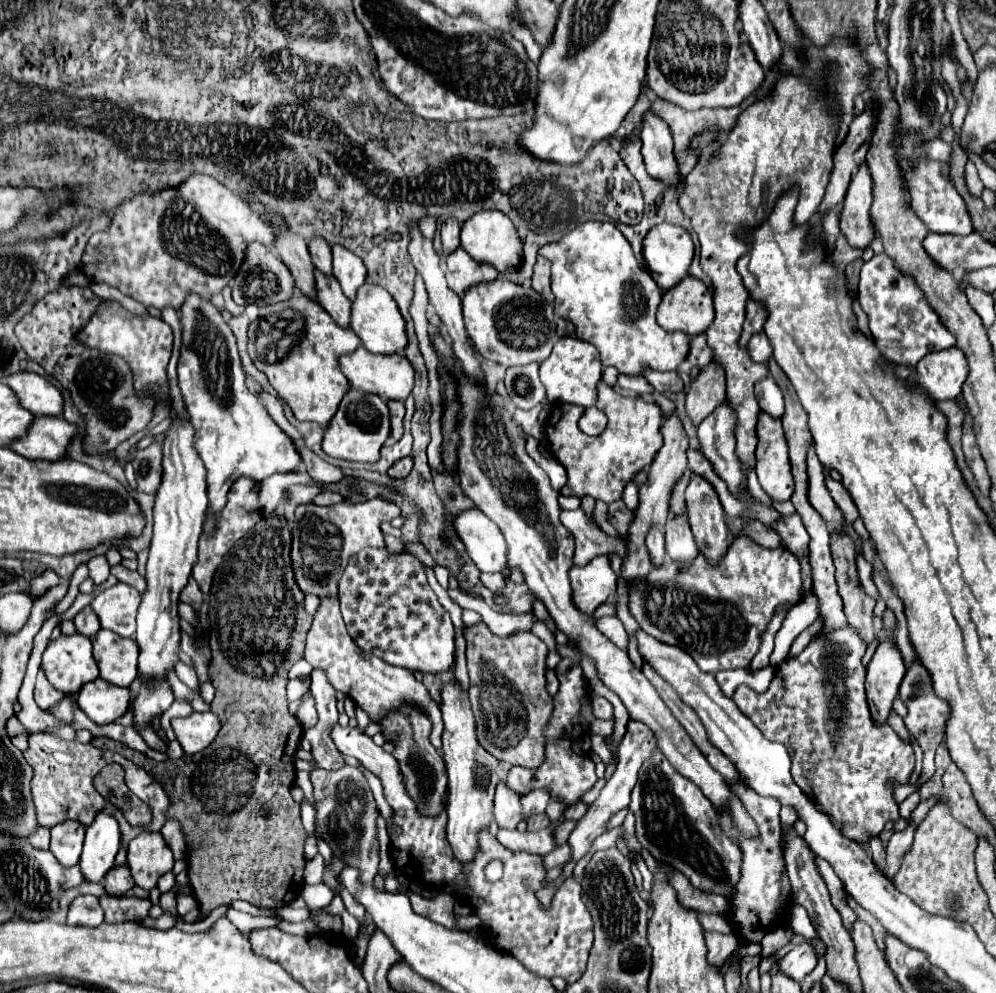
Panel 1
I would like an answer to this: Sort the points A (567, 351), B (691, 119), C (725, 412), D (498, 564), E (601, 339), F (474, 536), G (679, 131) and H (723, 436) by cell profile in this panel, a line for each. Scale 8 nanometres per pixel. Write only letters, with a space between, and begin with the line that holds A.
A
B G
C H
D F
E

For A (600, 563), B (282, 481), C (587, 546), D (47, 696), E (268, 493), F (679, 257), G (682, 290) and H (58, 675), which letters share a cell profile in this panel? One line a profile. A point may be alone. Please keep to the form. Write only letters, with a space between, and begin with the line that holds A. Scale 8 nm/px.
A
B E
C
D
F
G
H

